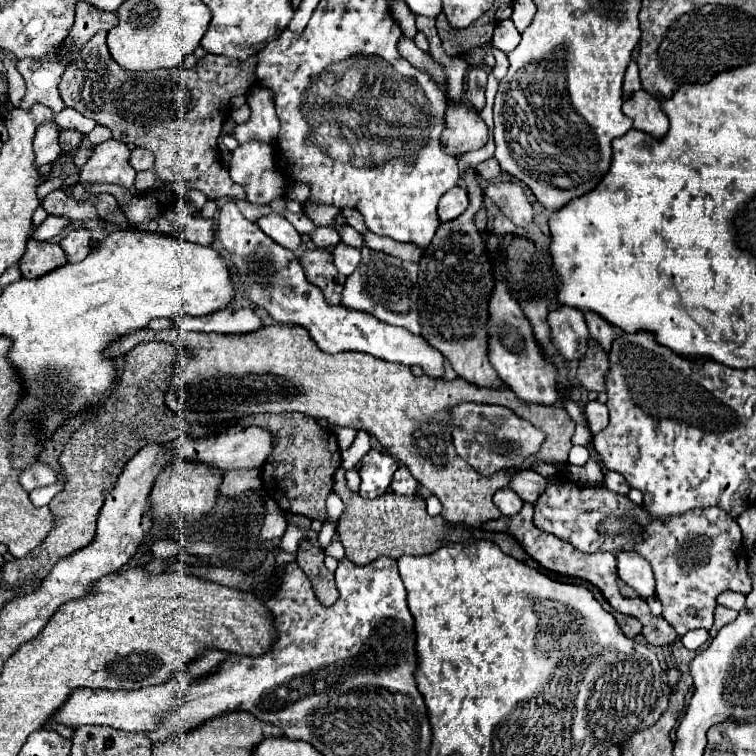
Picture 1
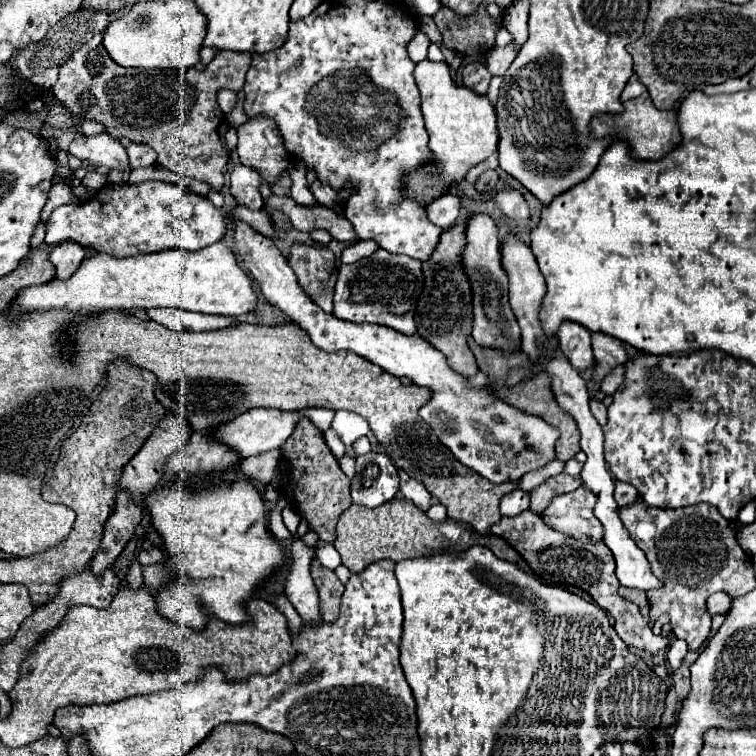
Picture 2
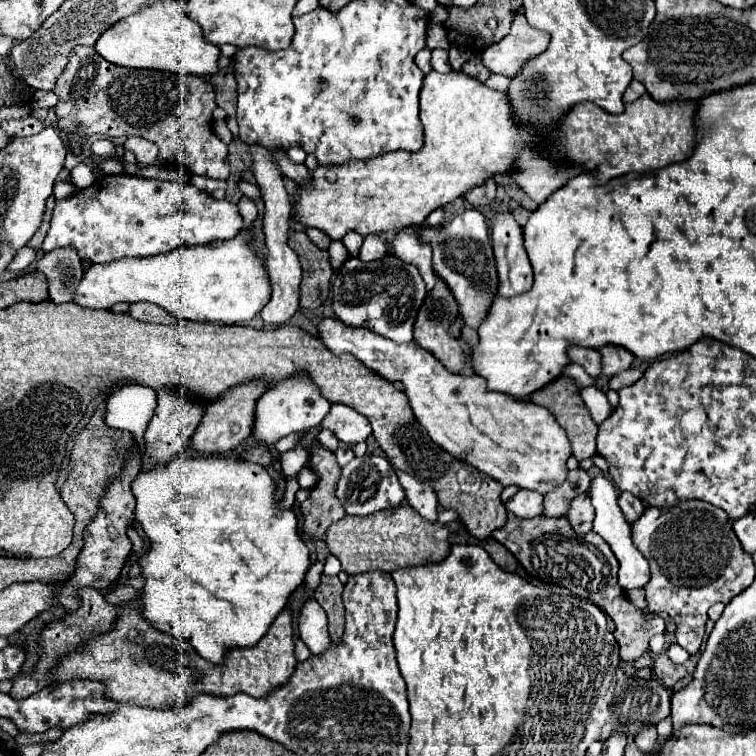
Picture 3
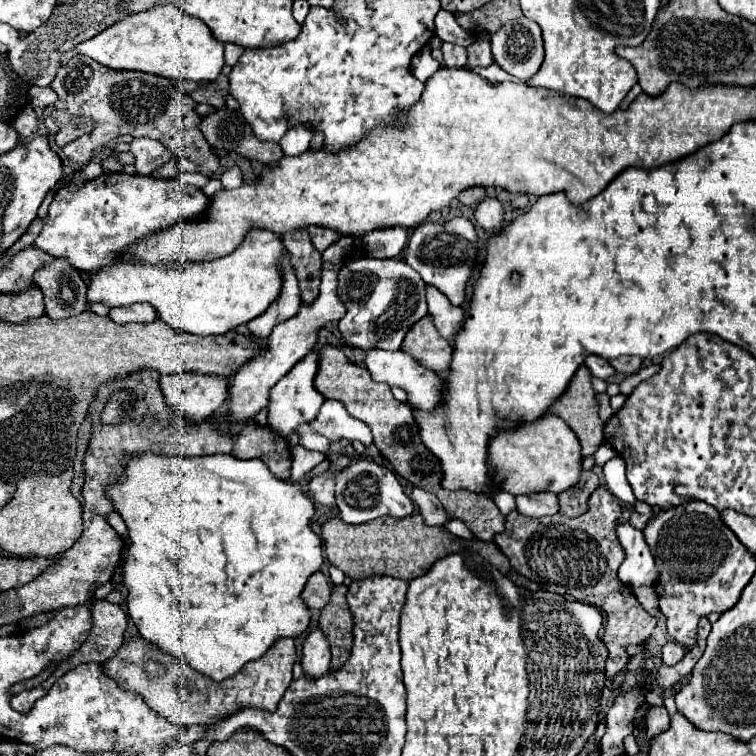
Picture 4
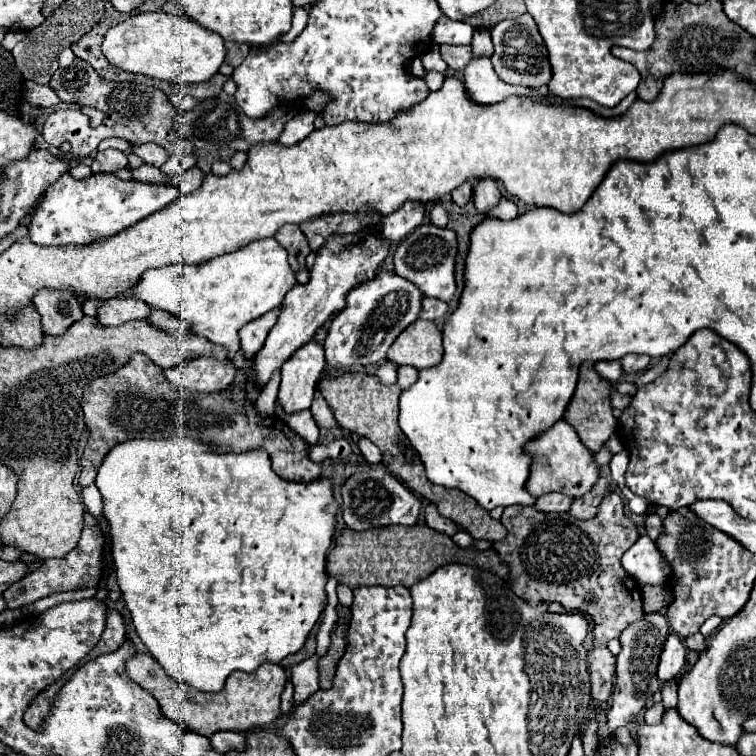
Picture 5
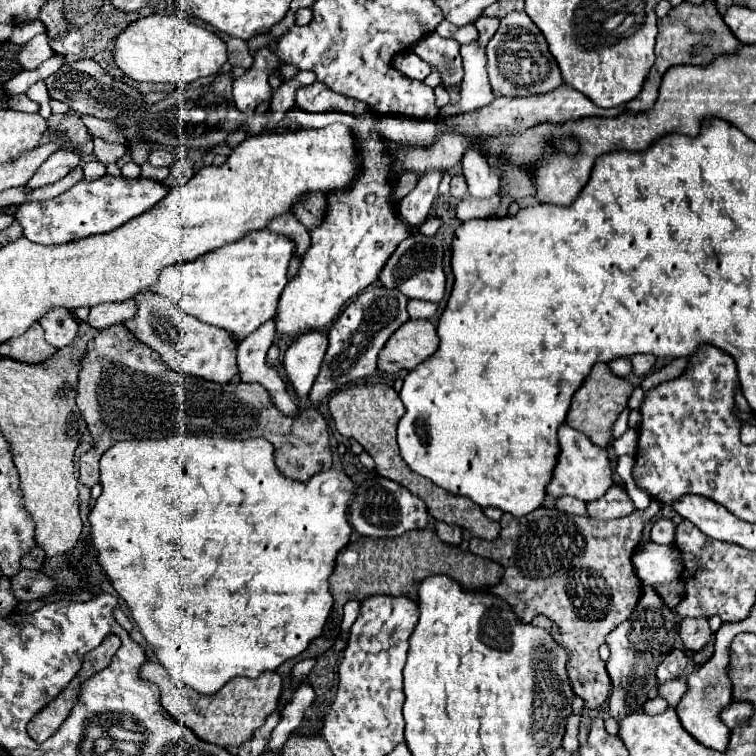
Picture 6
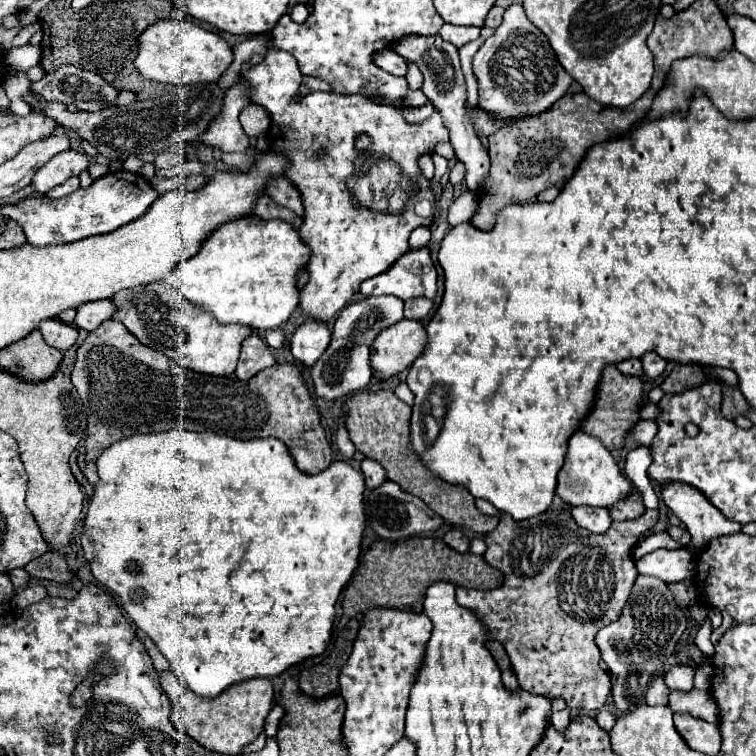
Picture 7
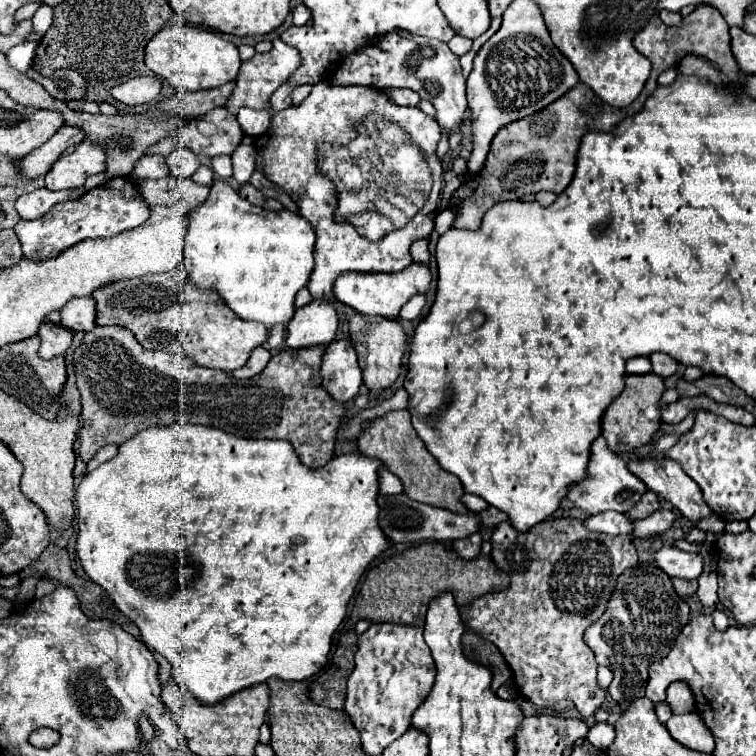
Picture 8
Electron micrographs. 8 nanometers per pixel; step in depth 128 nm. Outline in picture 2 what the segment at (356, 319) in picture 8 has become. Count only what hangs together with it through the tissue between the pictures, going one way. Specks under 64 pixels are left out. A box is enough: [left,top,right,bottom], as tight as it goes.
[416,220,478,378]

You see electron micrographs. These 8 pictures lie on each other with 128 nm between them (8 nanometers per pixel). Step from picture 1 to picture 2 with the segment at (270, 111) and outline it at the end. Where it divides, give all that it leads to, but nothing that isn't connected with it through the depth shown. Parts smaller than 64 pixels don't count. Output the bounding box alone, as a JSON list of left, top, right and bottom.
[238,116,288,186]

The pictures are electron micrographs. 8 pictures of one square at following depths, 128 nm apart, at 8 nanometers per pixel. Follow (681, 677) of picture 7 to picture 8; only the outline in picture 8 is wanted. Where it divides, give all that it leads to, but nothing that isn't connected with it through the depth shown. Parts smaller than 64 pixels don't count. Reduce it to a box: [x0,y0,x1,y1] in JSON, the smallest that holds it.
[666,682,694,714]

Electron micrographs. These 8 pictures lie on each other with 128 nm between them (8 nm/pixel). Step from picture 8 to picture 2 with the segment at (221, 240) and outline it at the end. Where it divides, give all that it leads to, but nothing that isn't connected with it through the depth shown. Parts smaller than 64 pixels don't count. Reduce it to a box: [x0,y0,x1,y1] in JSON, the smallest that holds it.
[10,164,262,316]

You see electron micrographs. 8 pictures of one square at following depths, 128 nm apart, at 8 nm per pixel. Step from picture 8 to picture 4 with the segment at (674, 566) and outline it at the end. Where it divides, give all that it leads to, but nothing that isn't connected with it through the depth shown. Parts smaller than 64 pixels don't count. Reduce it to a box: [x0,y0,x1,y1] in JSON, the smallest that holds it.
[616,524,658,586]

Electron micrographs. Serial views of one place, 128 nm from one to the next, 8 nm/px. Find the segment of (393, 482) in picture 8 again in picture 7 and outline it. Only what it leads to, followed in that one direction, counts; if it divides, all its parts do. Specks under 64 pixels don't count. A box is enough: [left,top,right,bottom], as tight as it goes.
[362,458,388,490]

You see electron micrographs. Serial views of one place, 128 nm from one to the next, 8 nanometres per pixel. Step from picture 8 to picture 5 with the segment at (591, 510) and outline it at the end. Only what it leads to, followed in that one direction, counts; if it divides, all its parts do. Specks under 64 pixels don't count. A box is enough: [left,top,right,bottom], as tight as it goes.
[526,420,600,498]

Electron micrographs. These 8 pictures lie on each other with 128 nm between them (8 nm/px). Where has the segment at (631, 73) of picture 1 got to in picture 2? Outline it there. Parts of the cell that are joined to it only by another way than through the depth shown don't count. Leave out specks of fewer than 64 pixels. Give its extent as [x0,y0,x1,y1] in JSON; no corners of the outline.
[622,76,646,102]

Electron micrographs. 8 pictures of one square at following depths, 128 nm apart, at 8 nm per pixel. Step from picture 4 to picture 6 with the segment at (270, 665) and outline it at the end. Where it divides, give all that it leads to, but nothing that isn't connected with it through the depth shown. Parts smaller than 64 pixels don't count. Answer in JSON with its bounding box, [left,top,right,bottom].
[142,662,282,748]

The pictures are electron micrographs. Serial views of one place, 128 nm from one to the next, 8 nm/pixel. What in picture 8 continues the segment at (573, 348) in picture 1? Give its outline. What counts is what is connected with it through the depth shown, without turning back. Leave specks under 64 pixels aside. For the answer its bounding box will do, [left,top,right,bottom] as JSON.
[626,356,652,374]

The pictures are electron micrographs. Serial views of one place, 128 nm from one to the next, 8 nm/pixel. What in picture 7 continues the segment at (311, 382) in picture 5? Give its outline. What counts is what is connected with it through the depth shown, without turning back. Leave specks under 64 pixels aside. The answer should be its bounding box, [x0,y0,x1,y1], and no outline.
[290,320,330,368]

